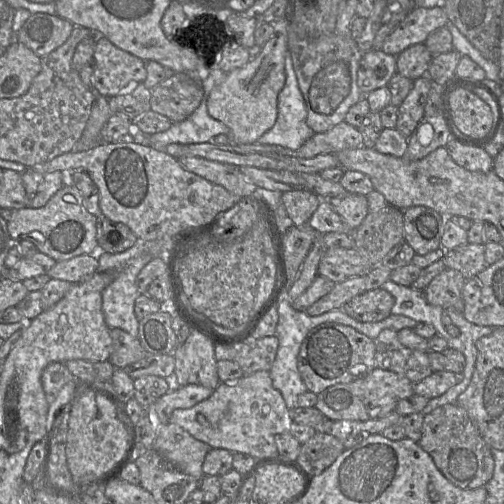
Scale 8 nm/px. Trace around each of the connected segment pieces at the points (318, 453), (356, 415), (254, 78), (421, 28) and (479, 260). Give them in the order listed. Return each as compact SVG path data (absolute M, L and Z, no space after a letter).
M316 432L301 444L299 464L314 476L322 473L344 451L343 441L330 434Z
M375 368L365 377L341 383L319 393L315 408L331 420L368 421L382 418L395 411L397 404L413 396L414 383L395 372Z
M277 27L277 32L265 43L255 59L228 72L225 80L211 90L207 98L208 114L231 130L232 142L235 144L256 144L275 124L278 116L278 95L286 79L287 51L286 34Z
M415 7L385 39L381 51L397 56L406 48L425 43L428 35L443 27L448 16L441 7Z
M468 242L445 251L442 260L446 268L459 271L466 280L476 276L487 267L484 244Z

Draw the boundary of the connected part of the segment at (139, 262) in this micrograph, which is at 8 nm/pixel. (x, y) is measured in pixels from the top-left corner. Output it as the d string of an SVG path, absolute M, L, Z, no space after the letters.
M138 241L131 248L117 254L110 254L98 251L96 253L99 266L96 272L114 272L114 280L103 290L102 293L102 310L107 326L120 328L130 335L138 338L139 320L135 316L135 301L140 293L136 286L136 278L140 271L154 257L145 252L145 243Z

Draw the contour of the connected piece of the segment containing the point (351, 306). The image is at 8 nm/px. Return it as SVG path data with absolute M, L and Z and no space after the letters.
M380 287L355 296L342 309L359 322L379 322L392 314L394 304L392 294Z

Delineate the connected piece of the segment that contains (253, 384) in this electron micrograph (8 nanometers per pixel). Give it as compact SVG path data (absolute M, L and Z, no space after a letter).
M261 370L232 383L220 382L207 399L192 408L173 411L169 422L179 425L210 448L240 452L257 459L280 455L275 436L289 432L293 422L290 411L281 393L273 387L269 371Z

